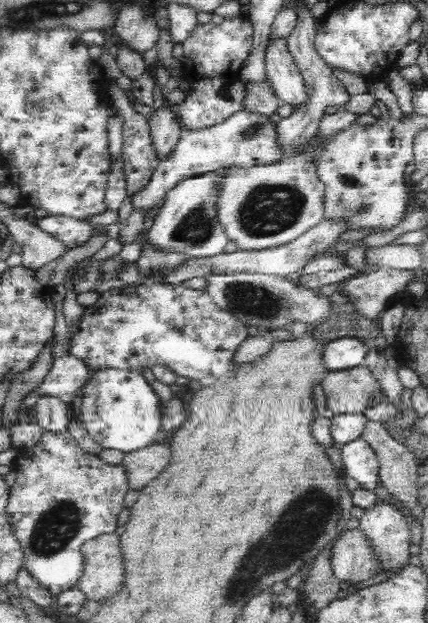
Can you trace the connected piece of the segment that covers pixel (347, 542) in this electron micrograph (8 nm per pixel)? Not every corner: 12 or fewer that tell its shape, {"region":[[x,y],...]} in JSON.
{"region":[[360,530],[342,532],[332,569],[340,583],[358,585],[376,563]]}

